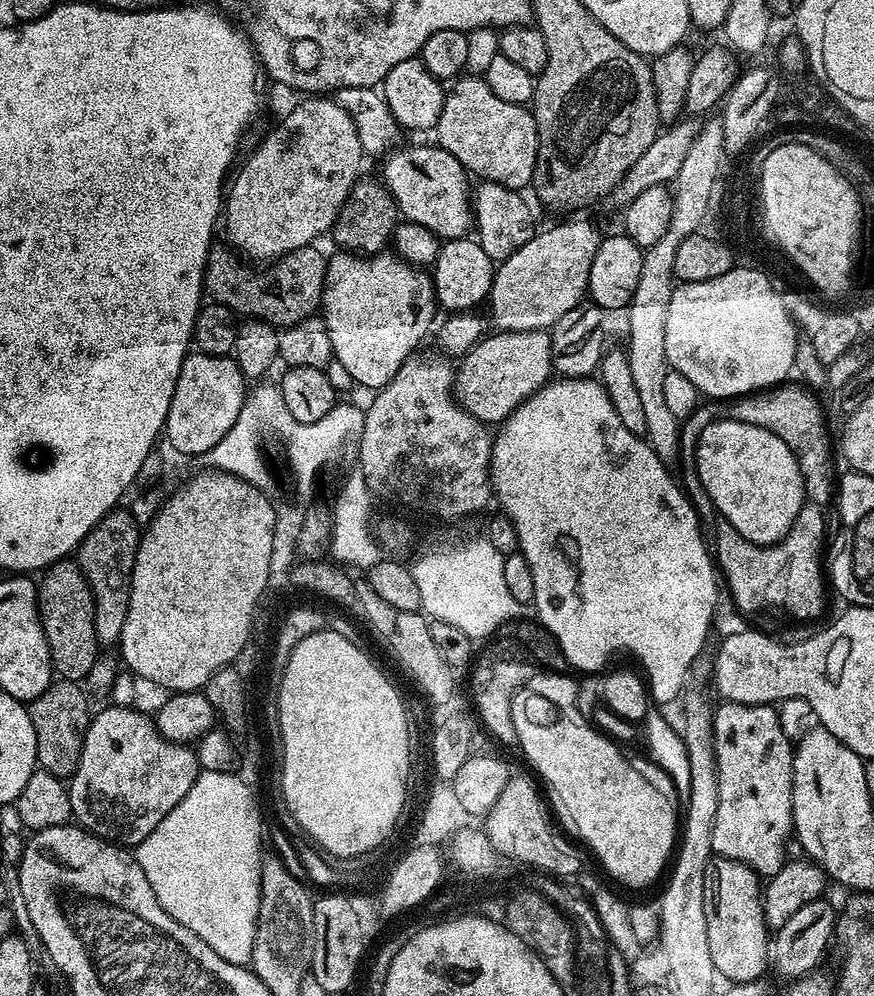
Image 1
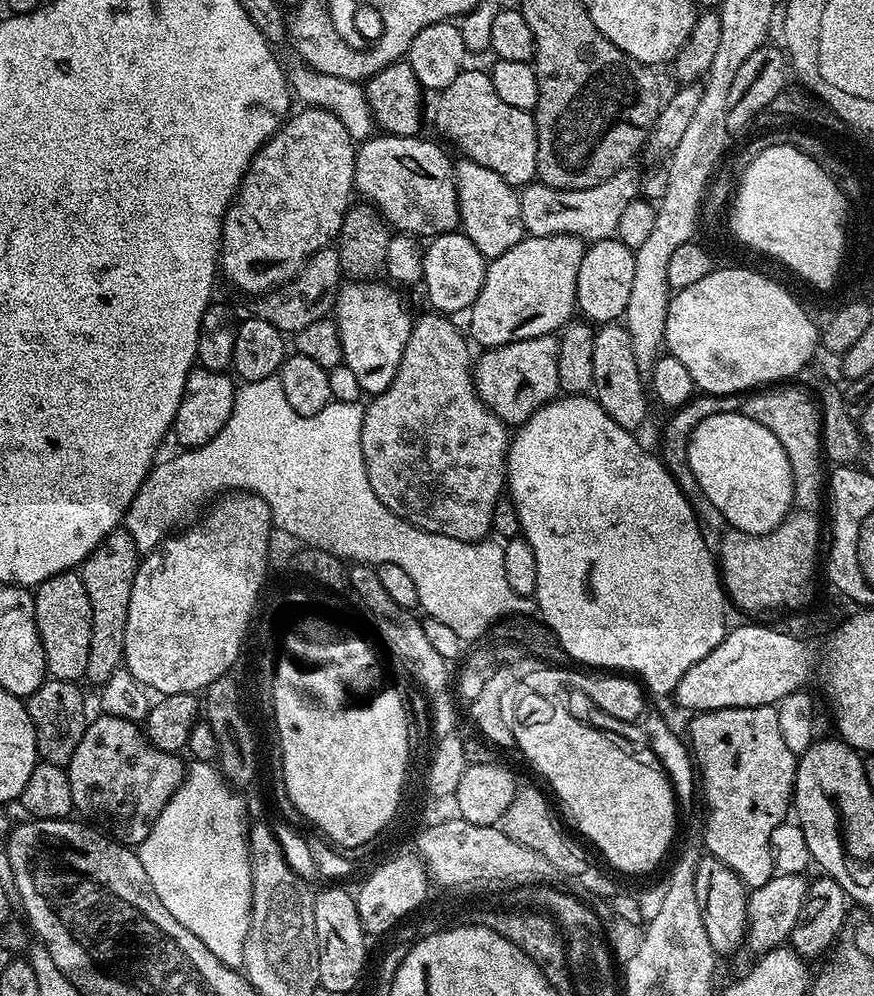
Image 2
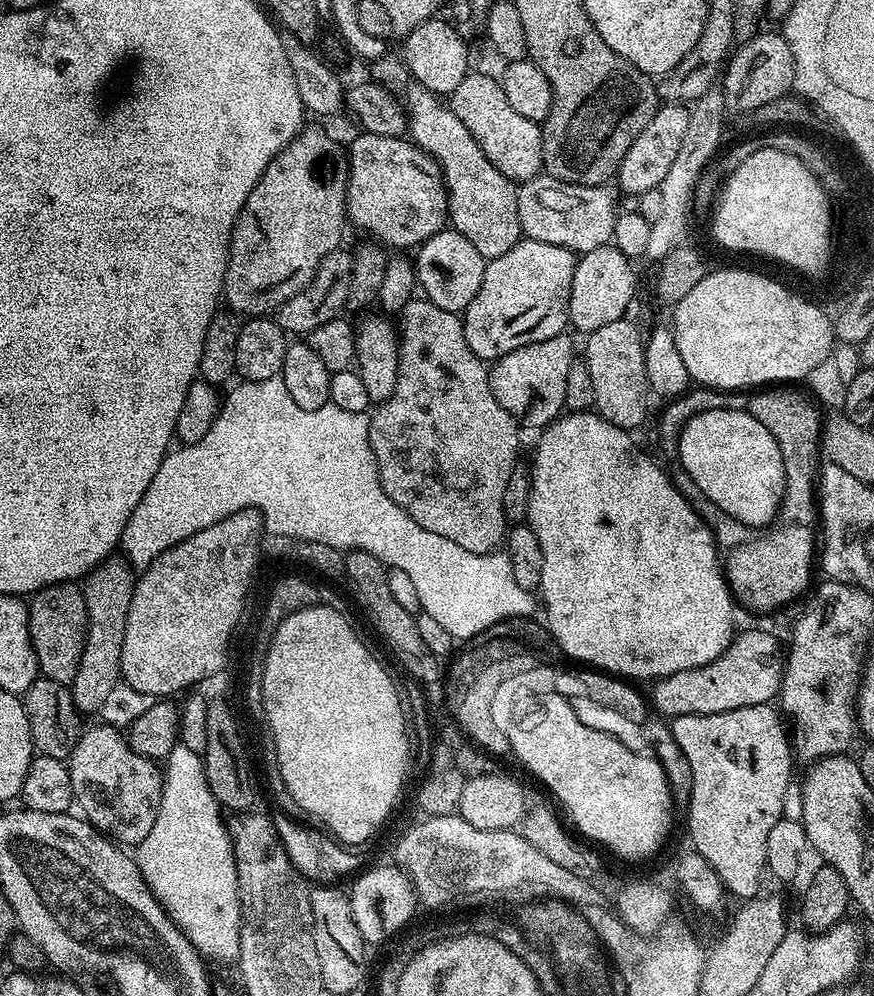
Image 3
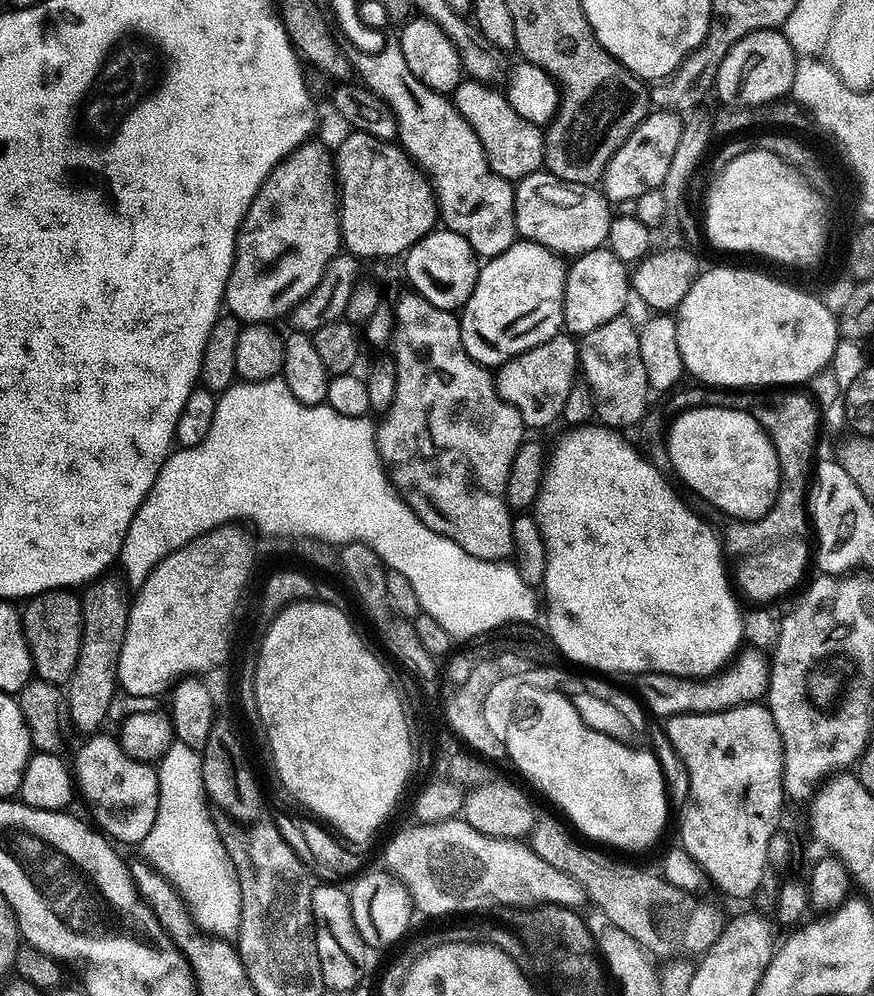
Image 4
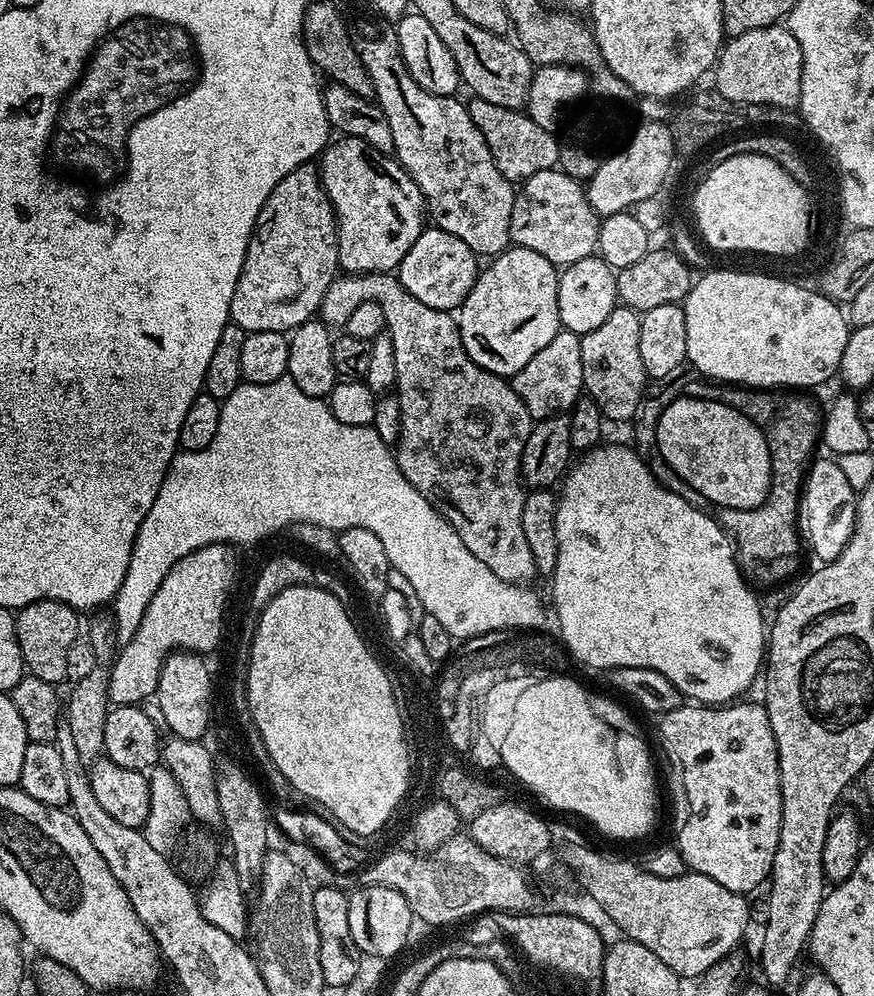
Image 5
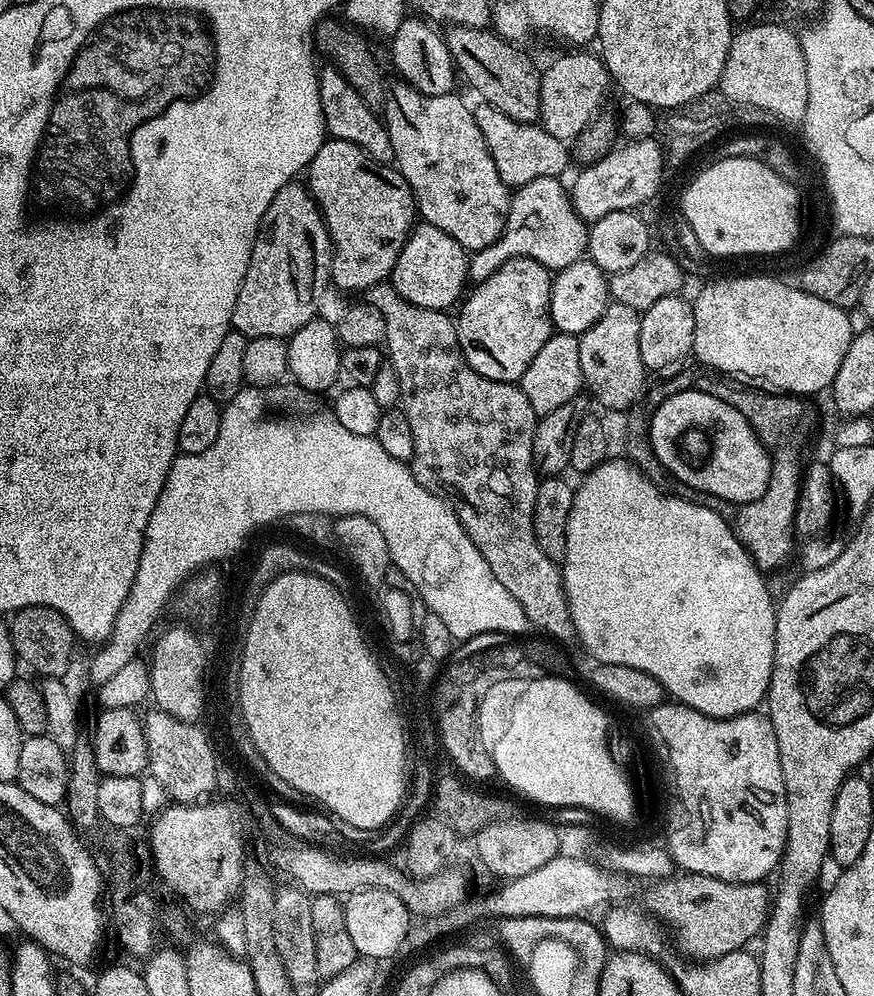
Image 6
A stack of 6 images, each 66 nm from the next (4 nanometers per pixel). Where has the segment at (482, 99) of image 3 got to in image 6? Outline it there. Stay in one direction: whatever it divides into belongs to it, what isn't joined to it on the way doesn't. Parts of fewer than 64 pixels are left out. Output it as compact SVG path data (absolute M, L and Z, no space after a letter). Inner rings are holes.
M483 102L477 105L474 111L478 130L482 130L482 138L486 138L490 158L494 158L494 166L498 166L498 174L509 189L518 189L536 178L564 176L563 172L568 168L568 156L570 160L570 148L565 141L554 138L554 134L540 127L539 123L514 122L514 118L506 118L506 114L502 114L502 110L494 106Z

